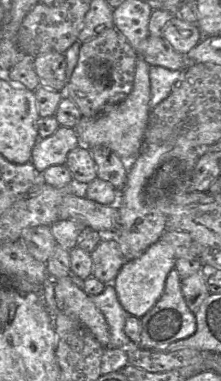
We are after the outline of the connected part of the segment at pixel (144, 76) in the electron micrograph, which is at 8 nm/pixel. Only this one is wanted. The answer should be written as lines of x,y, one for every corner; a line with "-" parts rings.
139,56
130,94
119,103
107,105
95,117
82,116
74,128
81,145
89,149
95,146
106,146
117,153
125,162
135,160
142,150
144,133
151,112
149,107
151,97
149,68
150,65

